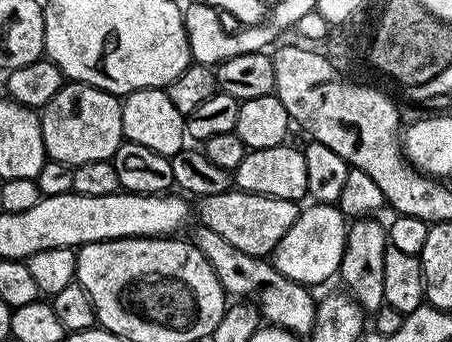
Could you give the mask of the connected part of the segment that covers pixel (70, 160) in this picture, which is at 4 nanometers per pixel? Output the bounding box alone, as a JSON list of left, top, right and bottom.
[40,84,124,167]

